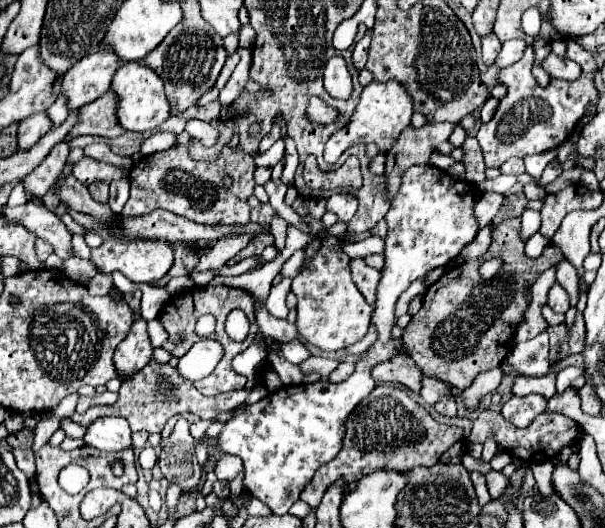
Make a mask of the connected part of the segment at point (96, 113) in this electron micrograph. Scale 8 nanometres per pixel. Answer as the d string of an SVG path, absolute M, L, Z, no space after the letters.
M106 91L100 99L84 105L78 115L78 123L70 129L64 141L70 141L80 135L100 135L100 137L118 137L124 129L114 123L114 93Z

